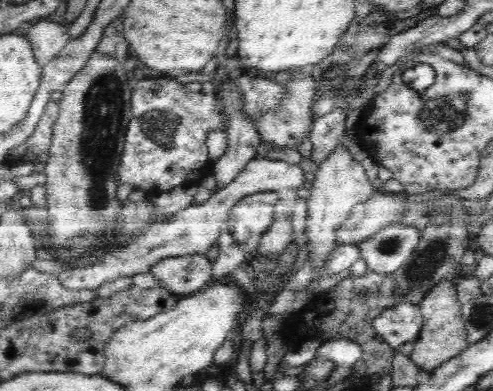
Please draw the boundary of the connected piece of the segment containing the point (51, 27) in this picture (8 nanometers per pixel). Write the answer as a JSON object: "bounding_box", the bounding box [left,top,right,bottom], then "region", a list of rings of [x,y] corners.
{"bounding_box":[26,18,69,68],"region":[[[47,18],[40,19],[38,23],[32,25],[26,36],[31,41],[35,58],[41,68],[48,65],[69,40],[67,27],[62,23],[48,21]]]}

